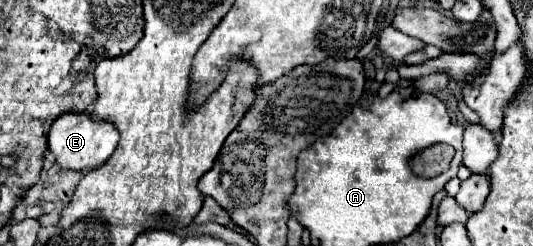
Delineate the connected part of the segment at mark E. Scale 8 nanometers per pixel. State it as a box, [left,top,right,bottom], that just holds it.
[48,112,118,172]

